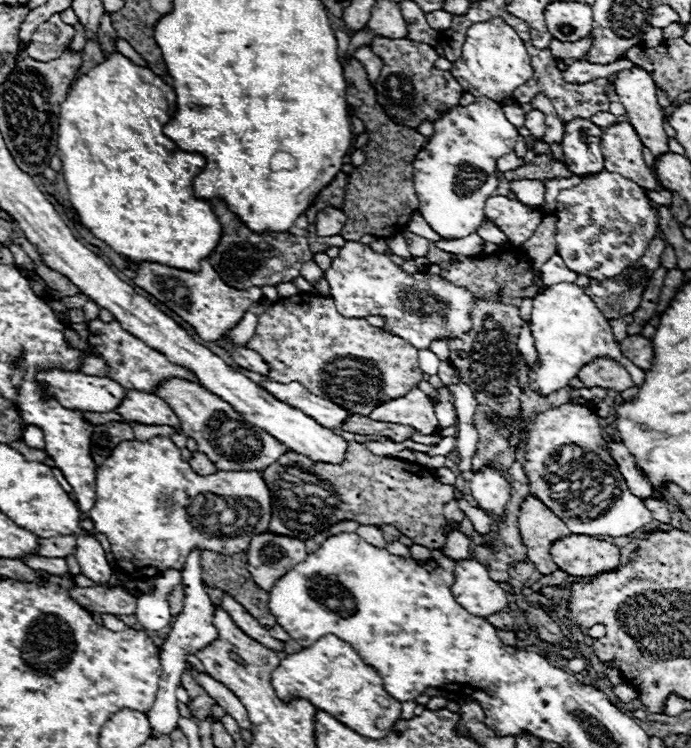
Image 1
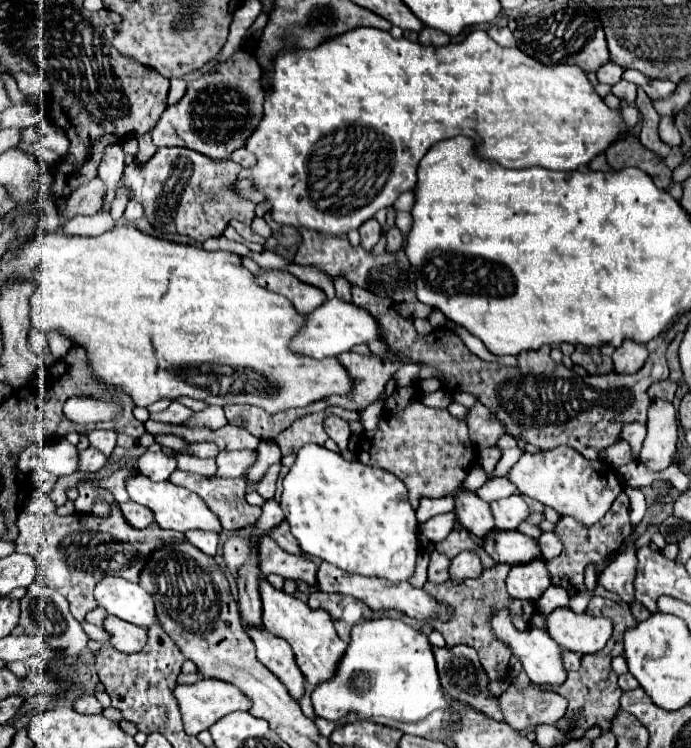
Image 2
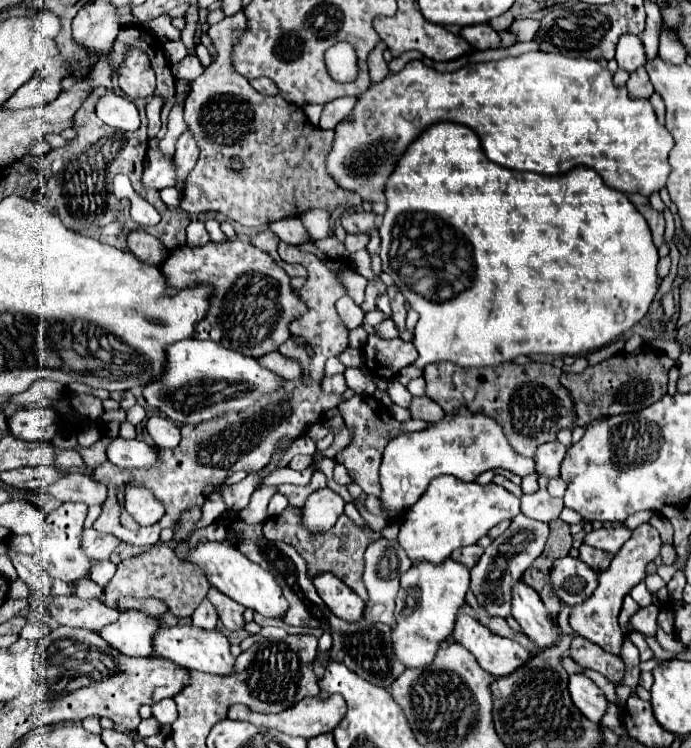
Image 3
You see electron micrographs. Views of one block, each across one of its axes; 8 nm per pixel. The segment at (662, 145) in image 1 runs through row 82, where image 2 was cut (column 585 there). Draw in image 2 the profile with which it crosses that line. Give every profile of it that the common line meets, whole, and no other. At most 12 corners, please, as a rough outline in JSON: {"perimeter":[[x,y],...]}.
{"perimeter":[[556,608],[548,634],[566,650],[594,654],[612,634],[610,618]]}

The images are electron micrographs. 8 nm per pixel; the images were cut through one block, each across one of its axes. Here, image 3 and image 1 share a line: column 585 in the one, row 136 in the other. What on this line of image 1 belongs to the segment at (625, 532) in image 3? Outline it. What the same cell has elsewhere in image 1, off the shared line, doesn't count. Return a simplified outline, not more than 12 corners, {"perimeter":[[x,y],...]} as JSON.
{"perimeter":[[544,112],[526,114],[524,126],[534,136],[542,138],[546,124]]}

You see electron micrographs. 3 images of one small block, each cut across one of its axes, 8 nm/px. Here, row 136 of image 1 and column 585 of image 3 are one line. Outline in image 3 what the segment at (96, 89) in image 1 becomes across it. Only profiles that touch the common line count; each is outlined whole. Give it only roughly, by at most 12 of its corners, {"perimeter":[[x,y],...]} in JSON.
{"perimeter":[[528,52],[370,86],[326,158],[372,202],[436,122],[510,170],[646,198],[674,140],[596,60]]}

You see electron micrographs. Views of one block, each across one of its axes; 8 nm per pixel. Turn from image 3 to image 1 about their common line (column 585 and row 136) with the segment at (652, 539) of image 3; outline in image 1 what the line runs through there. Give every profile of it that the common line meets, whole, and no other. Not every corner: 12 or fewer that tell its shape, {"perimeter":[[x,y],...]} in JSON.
{"perimeter":[[628,122],[604,130],[606,170],[644,190],[664,190]]}

